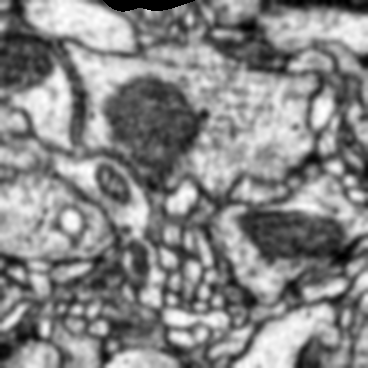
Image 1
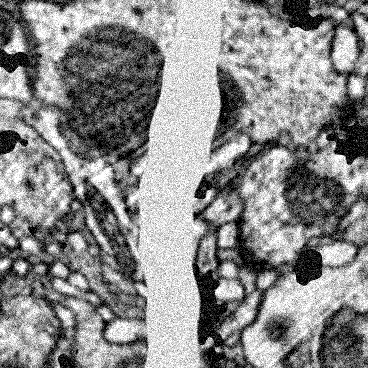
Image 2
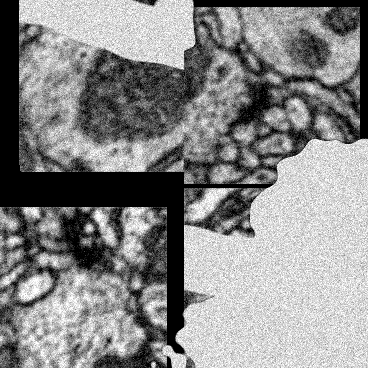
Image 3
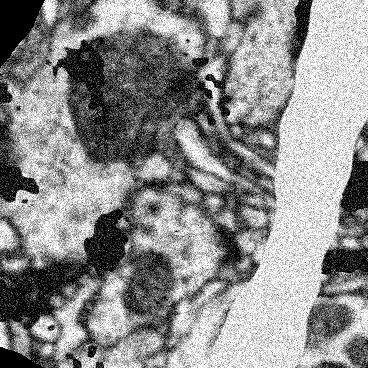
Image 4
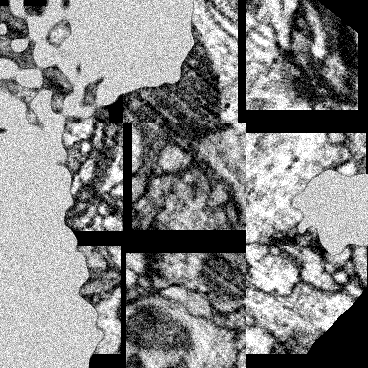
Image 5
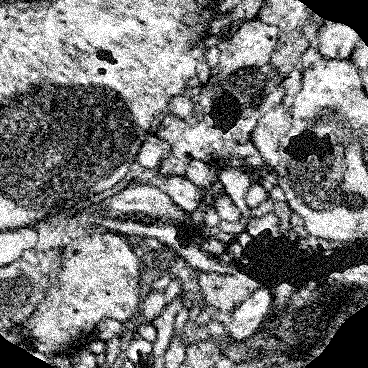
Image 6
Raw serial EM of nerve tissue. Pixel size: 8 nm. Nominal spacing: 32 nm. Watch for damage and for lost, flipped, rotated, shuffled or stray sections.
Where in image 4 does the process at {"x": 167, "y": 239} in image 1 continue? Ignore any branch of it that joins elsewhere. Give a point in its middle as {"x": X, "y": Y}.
{"x": 208, "y": 183}

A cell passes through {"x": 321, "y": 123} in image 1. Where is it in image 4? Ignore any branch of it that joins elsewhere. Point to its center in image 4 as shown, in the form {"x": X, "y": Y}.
{"x": 1, "y": 236}

